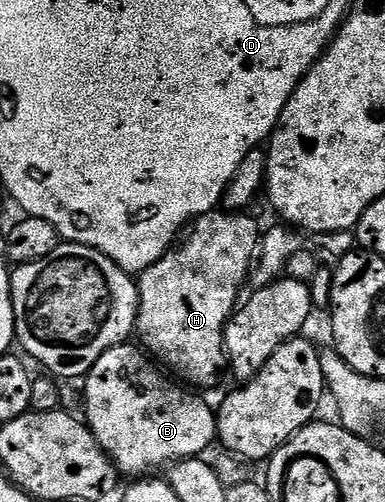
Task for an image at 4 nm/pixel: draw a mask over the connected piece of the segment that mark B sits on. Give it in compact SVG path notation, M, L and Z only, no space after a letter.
M129 345L112 346L107 352L103 352L103 356L95 360L95 364L83 379L85 385L83 418L105 455L113 461L113 465L122 475L137 474L133 476L145 476L148 475L145 474L148 470L153 470L156 466L165 468L172 463L180 462L183 458L204 455L206 453L204 450L212 442L218 441L217 416L214 407L212 405L209 407L197 395L200 393L190 392L180 381L170 377L144 349L136 350Z

